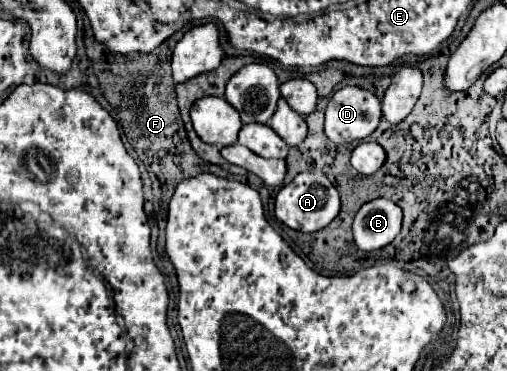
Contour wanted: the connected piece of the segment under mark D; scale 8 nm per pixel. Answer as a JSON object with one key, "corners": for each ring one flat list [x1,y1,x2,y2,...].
{"corners":[[341,87,333,93,325,109,325,135,345,145,369,137,381,119,379,99,359,87]]}

